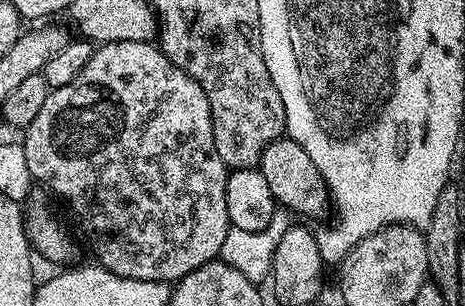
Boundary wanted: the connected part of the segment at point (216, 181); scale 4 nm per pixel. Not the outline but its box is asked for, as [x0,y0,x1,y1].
[22,42,231,284]

